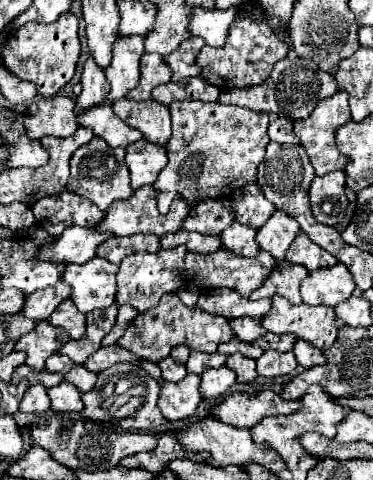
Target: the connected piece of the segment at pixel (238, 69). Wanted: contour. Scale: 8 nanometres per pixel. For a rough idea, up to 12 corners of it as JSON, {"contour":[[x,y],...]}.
{"contour":[[239,19],[197,57],[225,89],[263,83],[289,47],[265,21]]}

